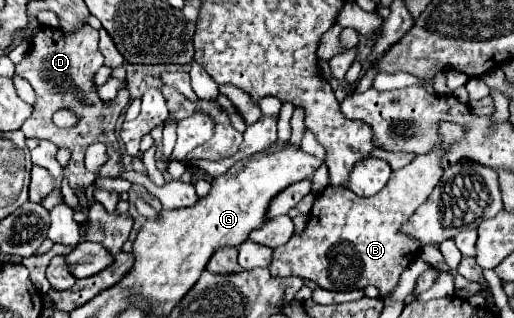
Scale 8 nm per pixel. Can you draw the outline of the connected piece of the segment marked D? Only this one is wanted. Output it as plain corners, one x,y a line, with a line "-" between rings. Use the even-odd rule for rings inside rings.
86,25
84,29
80,29
72,35
66,35
62,29
42,27
38,31
38,35
34,37
26,57
16,65
16,75
26,79
36,91
34,111
32,111
30,119
22,125
22,131
26,137
48,139
56,147
66,147
70,151
70,161
68,161
64,173
66,173
72,189
88,187
98,179
98,175
88,173
84,167
84,151
92,143
98,143
98,141
104,143
108,147
108,155
110,155
110,161
100,169
100,177
116,179
124,171
122,153
120,153
120,145
116,141
114,125
116,125
122,109
128,105
130,95
126,89
122,89
114,101
110,101
110,103
100,101
96,87
92,83
92,77
102,65
104,65
104,57
98,51
98,31
92,29
90,25
-
62,107
72,109
80,117
80,123
76,127
58,129
52,123
52,115

